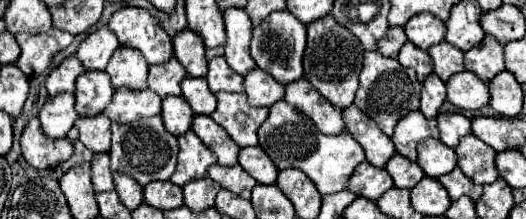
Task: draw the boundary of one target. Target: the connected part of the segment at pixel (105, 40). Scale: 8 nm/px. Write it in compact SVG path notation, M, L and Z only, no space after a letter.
M103 25L101 29L87 35L87 39L77 49L77 57L85 69L103 71L117 47L119 47L117 37Z

